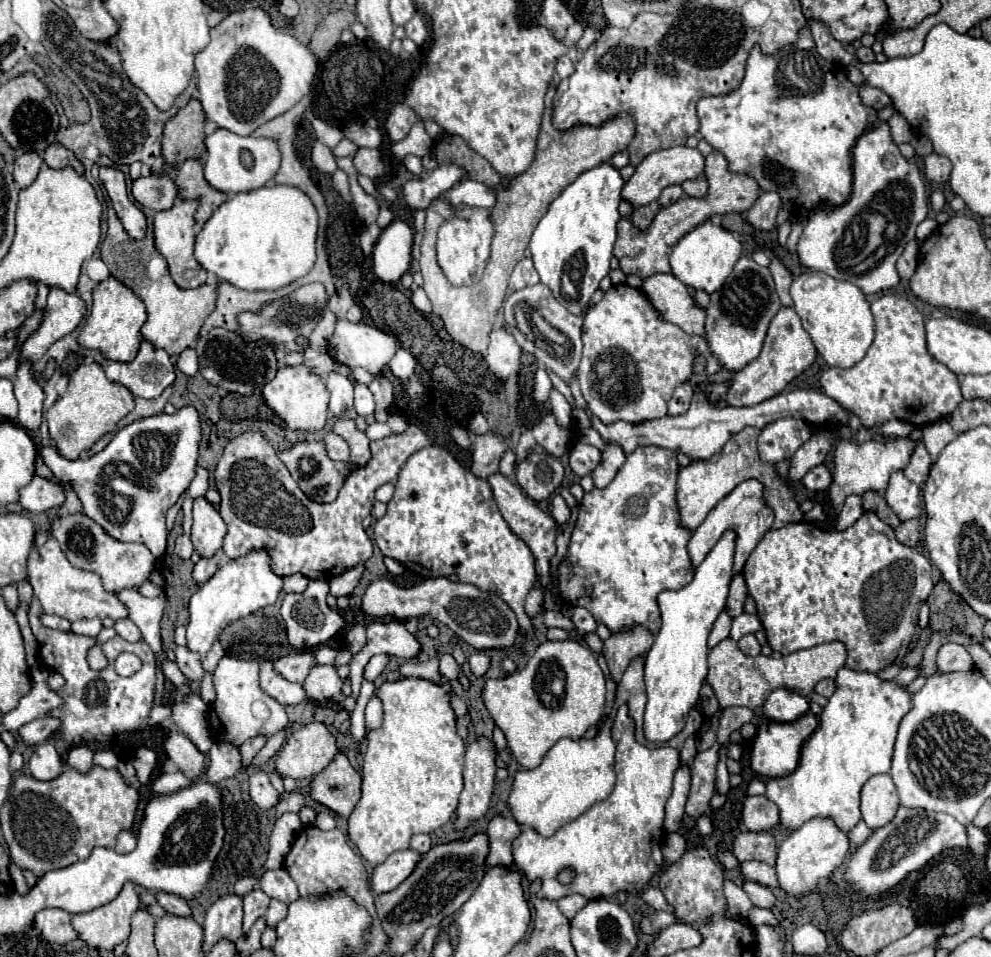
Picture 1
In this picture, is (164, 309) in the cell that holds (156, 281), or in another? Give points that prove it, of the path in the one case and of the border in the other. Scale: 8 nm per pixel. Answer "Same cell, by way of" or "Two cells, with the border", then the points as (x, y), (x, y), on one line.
Same cell, by way of (154, 295)

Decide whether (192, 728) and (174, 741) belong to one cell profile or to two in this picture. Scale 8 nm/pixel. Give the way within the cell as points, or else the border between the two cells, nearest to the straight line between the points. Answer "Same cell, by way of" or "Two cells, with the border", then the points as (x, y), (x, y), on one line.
Two cells, with the border (175, 727), (191, 740), (195, 745), (196, 751), (199, 751), (200, 755), (204, 755), (205, 758)

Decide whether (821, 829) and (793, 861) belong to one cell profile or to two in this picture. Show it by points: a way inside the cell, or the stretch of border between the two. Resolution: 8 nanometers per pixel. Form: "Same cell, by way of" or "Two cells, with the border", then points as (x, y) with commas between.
Same cell, by way of (804, 844)

